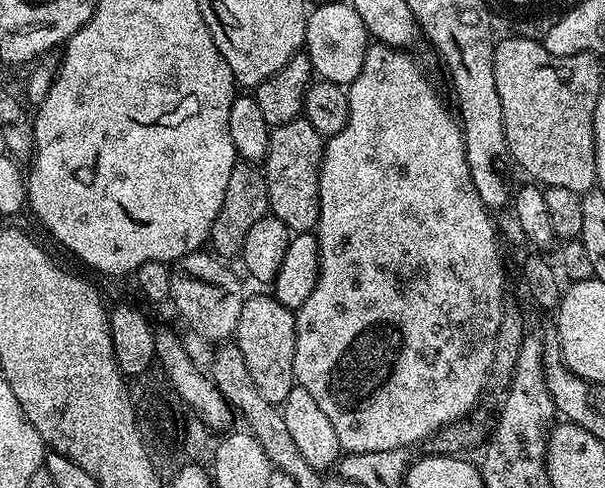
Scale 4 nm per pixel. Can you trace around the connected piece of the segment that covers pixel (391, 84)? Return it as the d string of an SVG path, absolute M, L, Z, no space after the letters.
M373 43L368 49L366 58L362 62L362 70L358 78L354 78L352 84L347 85L348 101L350 102L350 114L346 118L346 126L338 130L338 134L327 137L324 146L324 156L320 160L320 181L318 190L320 191L320 213L318 222L315 226L316 241L320 247L320 273L316 279L314 290L302 306L295 309L296 318L296 349L294 350L294 370L296 371L296 384L301 388L310 390L314 402L318 402L318 407L326 413L326 418L330 418L330 426L334 426L334 434L338 434L338 442L345 453L349 452L377 452L378 450L394 450L395 448L411 449L412 444L427 441L436 435L441 428L455 425L466 412L480 400L480 391L485 390L488 384L488 372L491 370L491 363L494 362L494 342L498 333L499 322L502 320L503 302L506 297L504 291L504 264L500 261L500 244L496 241L496 228L492 225L489 209L484 207L482 198L478 198L478 190L474 190L474 182L468 173L468 163L466 162L466 150L464 149L464 133L457 119L448 114L444 109L444 104L440 101L440 96L436 93L436 88L424 77L422 69L416 65L416 60L411 56L411 51L393 48L391 44Z

